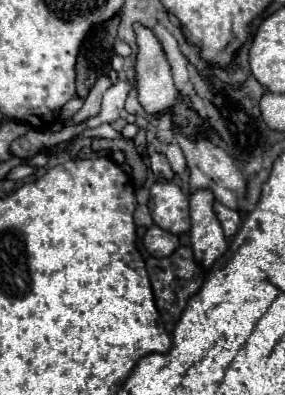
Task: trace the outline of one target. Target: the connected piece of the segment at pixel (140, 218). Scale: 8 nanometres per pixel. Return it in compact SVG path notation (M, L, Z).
M138 206L136 212L134 212L134 222L136 226L152 226L152 218L150 218L150 212L146 206Z

